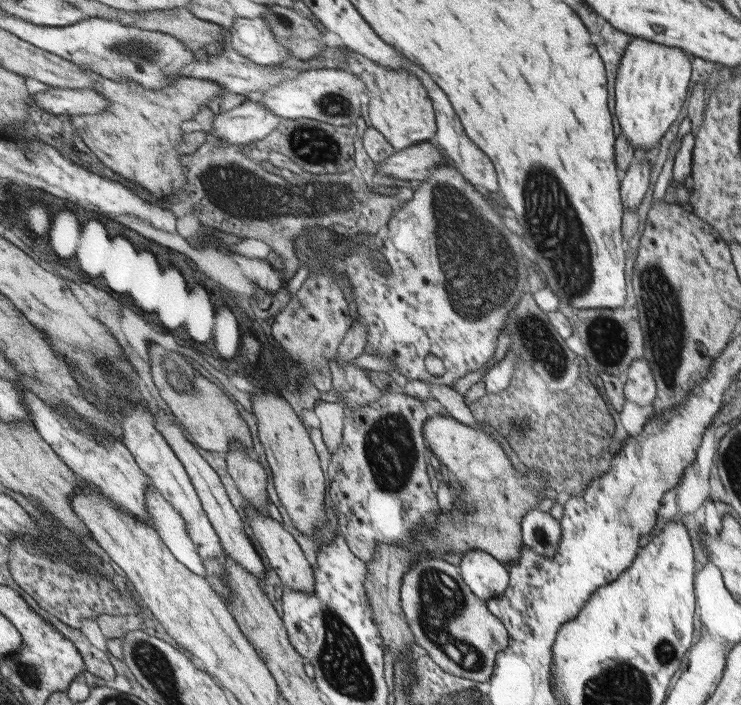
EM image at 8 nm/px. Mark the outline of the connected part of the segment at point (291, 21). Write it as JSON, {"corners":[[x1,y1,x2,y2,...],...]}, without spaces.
{"corners":[[263,4,267,10,261,18,267,22,277,44,281,44,290,56,298,60,319,57,326,46,321,40,321,32,315,24,293,8]]}

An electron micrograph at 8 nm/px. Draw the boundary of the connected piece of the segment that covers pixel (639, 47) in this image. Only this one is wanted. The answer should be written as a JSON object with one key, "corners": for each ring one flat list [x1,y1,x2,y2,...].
{"corners":[[637,36,630,38,615,73,613,95,620,132,633,149,640,148,644,152,651,149,669,130,671,122,679,116,679,108,689,88,689,76,693,76,689,61,690,58,683,54,683,50,656,44]]}

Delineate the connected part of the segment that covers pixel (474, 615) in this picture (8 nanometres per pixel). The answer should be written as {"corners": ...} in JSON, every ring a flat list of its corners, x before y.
{"corners":[[433,558,412,563,402,578,401,607,410,632,414,634,415,644,426,649,439,668,453,676,483,684,490,679,495,655,507,646,508,634,503,623,487,610,486,601,477,598,462,581,457,568,453,568,447,560]]}

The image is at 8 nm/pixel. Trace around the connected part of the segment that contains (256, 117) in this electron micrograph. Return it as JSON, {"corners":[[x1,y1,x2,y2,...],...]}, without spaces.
{"corners":[[243,101,239,106,215,114,213,119,213,135,208,135,213,141,226,142,227,144,248,146,253,140,263,140,279,125,282,117,273,114,266,106,257,101]]}

